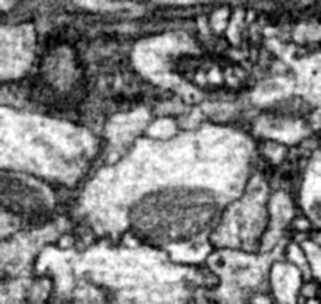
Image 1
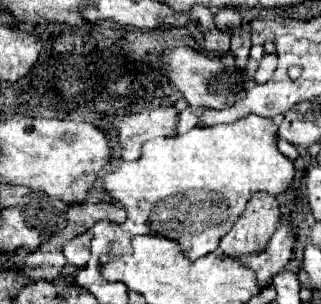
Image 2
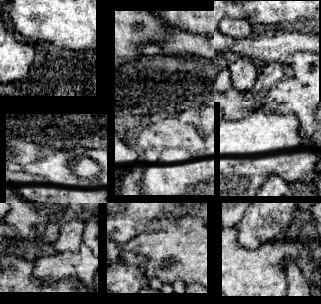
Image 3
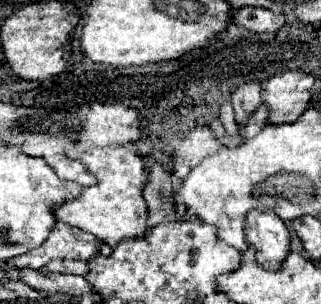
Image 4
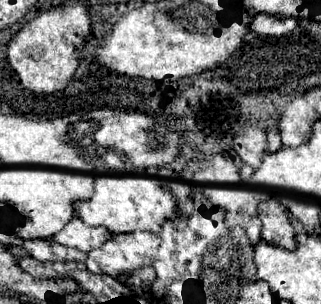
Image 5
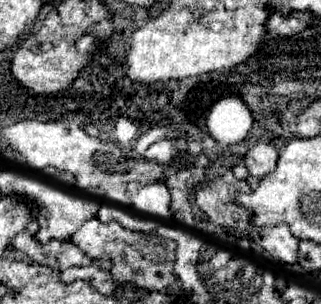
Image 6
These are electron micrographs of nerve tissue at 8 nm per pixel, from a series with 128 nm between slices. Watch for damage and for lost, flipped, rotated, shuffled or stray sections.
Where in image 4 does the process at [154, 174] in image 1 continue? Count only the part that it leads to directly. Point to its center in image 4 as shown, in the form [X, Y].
[291, 168]

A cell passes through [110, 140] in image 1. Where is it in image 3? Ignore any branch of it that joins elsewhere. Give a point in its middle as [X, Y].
[170, 133]

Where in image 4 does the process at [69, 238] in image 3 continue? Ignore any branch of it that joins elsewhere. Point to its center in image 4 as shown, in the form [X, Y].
[65, 267]

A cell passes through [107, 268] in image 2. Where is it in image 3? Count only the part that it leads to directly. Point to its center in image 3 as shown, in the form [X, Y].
[254, 286]

